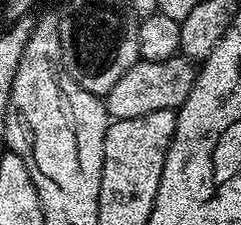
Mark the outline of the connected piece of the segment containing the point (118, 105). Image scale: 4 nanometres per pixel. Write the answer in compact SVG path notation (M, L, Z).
M177 55L161 61L139 60L135 65L110 87L110 91L103 98L104 106L108 109L109 118L138 119L138 115L150 115L150 111L177 110L190 95L196 82L198 69L193 62L183 55Z

